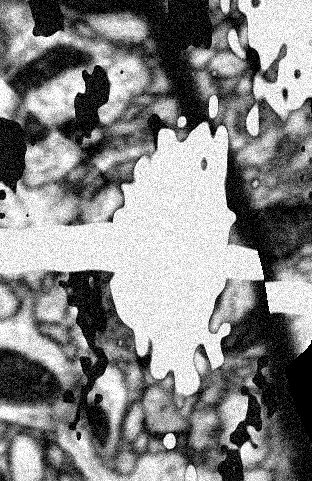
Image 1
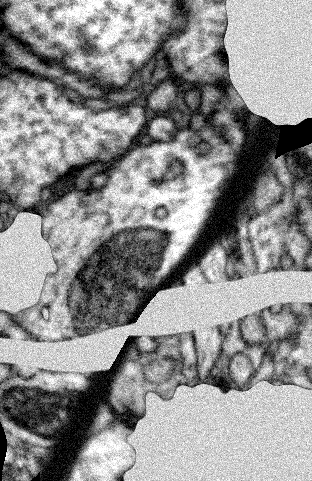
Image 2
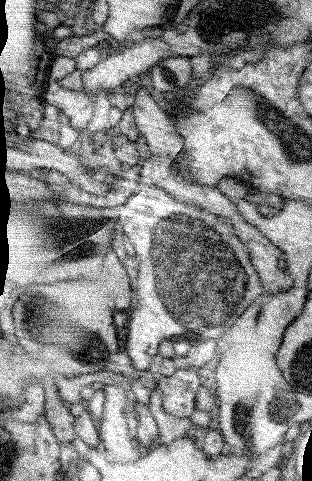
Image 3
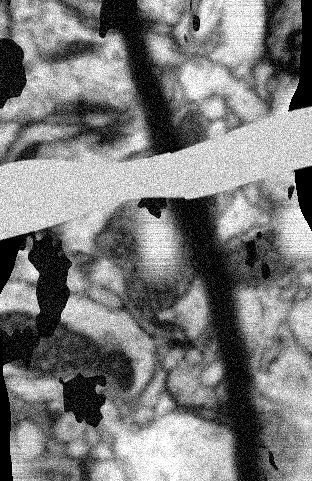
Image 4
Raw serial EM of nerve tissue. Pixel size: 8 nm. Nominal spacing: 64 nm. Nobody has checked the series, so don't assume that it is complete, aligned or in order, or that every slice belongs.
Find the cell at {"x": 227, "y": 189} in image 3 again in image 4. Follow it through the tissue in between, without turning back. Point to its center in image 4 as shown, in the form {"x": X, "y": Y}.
{"x": 98, "y": 119}

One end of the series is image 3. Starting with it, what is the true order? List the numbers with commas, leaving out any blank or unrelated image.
3, 1, 4, 2

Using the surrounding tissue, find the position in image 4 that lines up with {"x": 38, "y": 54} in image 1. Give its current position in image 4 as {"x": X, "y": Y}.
{"x": 53, "y": 42}

